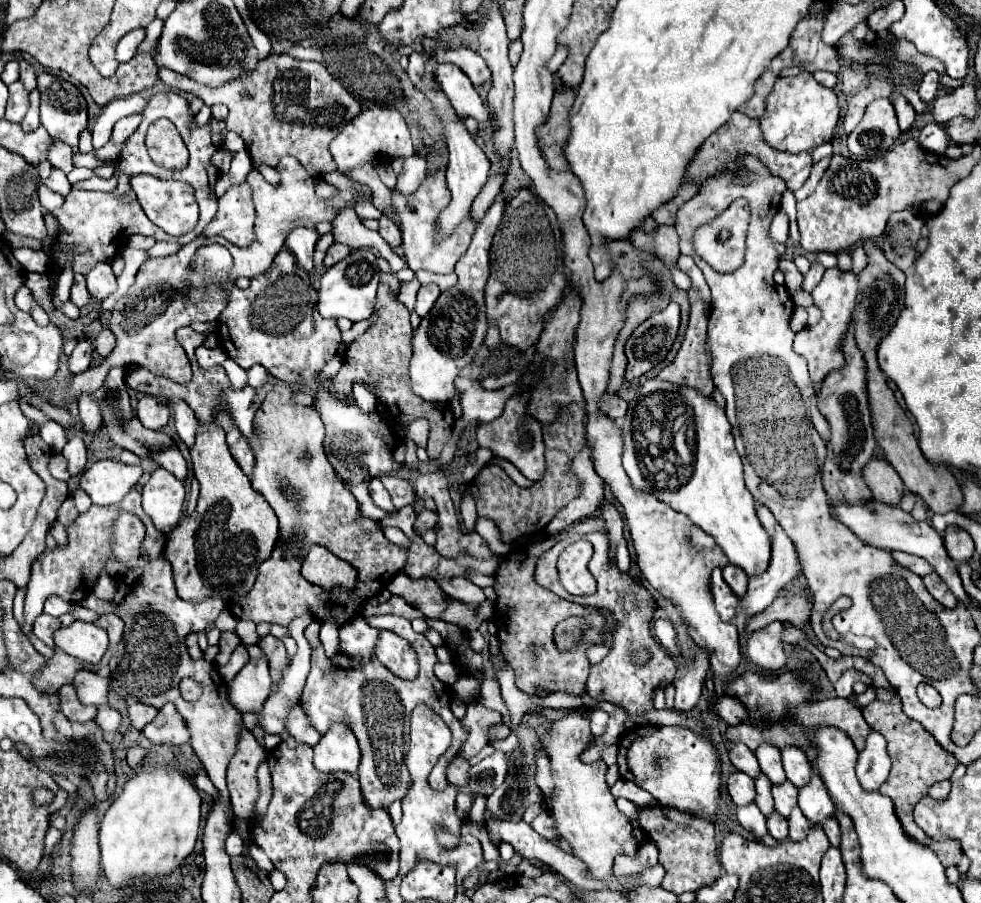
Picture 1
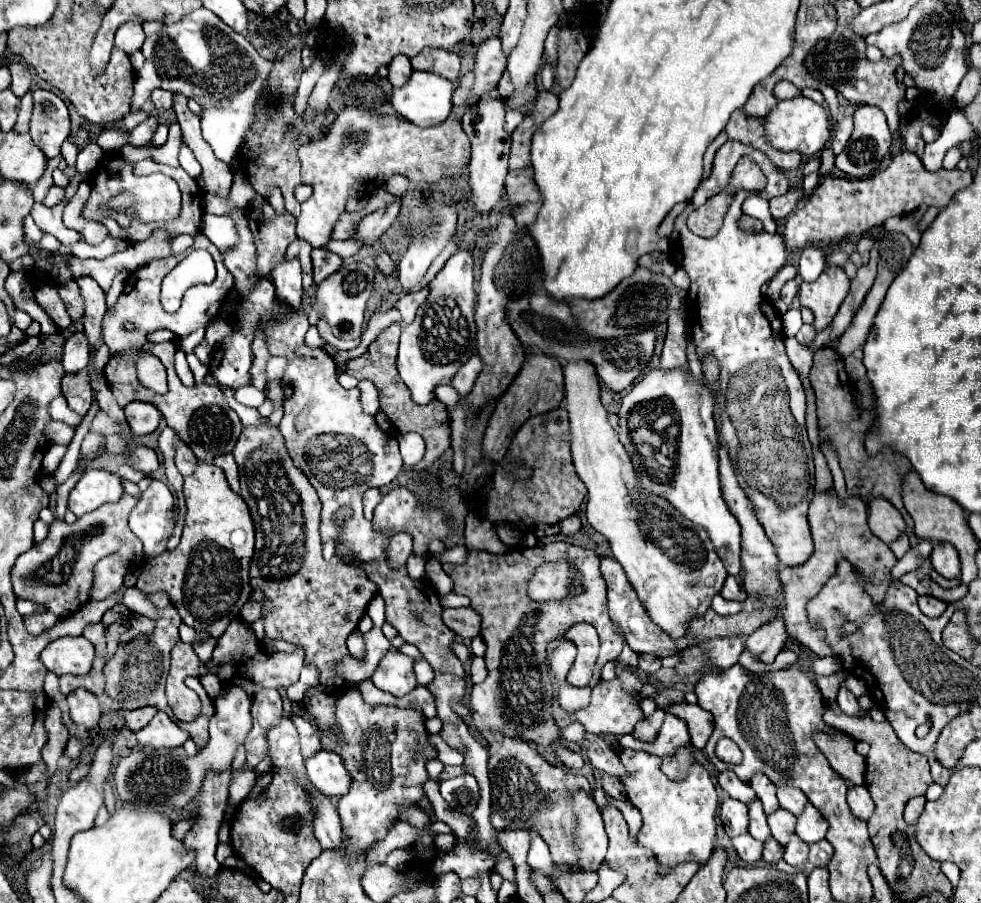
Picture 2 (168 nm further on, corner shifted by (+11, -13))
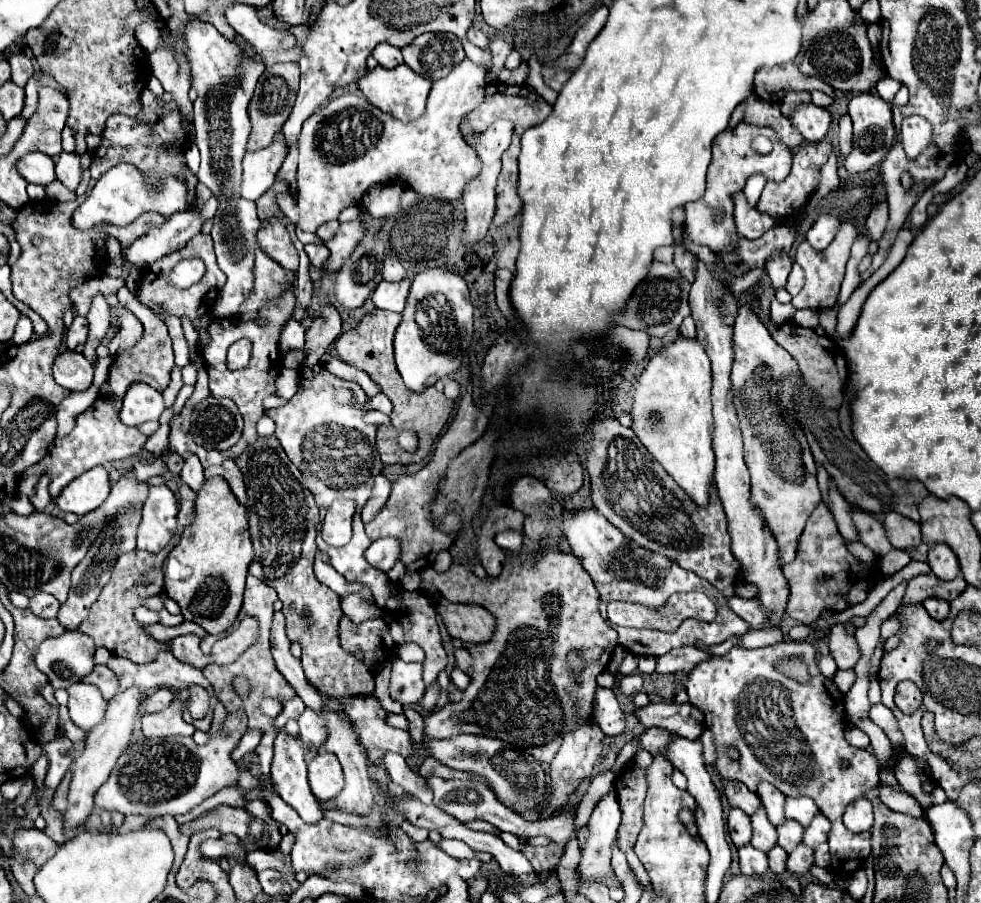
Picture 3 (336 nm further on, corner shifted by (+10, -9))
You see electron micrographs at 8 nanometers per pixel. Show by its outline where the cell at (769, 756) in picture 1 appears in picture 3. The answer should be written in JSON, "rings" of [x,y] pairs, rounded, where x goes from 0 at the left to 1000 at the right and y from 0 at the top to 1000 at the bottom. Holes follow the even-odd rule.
{"rings":[[[774,867],[772,880],[782,898],[782,905],[788,914],[796,914],[800,909],[798,903],[798,891],[800,891],[800,880],[796,880],[796,876],[792,876],[792,872],[788,872],[786,867]]]}

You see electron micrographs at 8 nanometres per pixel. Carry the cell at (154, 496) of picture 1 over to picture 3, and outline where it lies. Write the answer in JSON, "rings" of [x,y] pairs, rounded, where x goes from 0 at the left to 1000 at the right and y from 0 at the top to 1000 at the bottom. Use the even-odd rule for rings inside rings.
{"rings":[[[170,537],[154,539],[146,559],[146,575],[140,588],[140,606],[162,612],[180,588],[180,553]]]}

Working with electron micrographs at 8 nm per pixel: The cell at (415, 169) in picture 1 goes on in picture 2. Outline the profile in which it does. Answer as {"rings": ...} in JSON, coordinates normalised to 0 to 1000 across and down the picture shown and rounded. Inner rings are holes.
{"rings":[[[404,218],[404,223],[400,223],[393,231],[385,231],[373,238],[365,249],[361,265],[369,265],[371,271],[381,269],[389,258],[396,256],[396,251],[402,247],[406,236],[408,236],[408,218]]]}

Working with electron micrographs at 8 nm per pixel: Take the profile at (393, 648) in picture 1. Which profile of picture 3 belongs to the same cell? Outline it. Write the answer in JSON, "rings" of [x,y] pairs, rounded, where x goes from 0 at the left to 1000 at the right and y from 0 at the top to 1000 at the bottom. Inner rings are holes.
{"rings":[[[405,730],[399,741],[399,756],[397,756],[399,774],[407,776],[409,781],[421,781],[429,776],[431,767],[433,756],[429,752],[429,736]]]}

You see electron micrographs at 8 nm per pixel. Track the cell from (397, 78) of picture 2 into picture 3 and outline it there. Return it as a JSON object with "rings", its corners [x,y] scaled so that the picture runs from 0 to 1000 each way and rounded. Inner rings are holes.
{"rings":[[[386,48],[382,54],[380,54],[380,63],[384,65],[386,72],[390,74],[405,74],[411,70],[411,63],[409,63],[409,56],[397,48]]]}

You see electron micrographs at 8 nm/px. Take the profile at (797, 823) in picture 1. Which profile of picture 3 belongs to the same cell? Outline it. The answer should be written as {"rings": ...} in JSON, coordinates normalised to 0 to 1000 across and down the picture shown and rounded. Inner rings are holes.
{"rings":[[[819,934],[802,951],[802,965],[808,969],[823,969],[827,958],[829,958],[829,940],[821,938]]]}

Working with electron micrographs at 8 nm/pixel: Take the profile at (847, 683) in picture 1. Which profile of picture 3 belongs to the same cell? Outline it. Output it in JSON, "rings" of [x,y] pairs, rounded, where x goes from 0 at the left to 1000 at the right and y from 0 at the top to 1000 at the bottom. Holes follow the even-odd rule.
{"rings":[[[863,741],[863,743],[853,743],[851,745],[851,750],[849,750],[849,754],[851,754],[851,759],[859,765],[859,767],[863,767],[865,763],[867,763],[867,759],[872,756],[872,743],[870,741]]]}

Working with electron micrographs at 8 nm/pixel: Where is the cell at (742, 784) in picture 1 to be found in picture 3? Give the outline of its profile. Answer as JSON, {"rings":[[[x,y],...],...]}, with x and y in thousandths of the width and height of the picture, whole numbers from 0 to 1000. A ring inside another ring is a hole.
{"rings":[[[745,894],[743,905],[741,905],[741,914],[743,914],[745,931],[751,940],[766,931],[766,907],[757,898],[751,898],[749,894]]]}

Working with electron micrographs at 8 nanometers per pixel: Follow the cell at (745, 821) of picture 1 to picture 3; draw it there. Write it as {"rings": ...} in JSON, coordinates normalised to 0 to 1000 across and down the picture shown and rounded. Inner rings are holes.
{"rings":[[[759,936],[753,940],[753,958],[755,958],[755,967],[766,971],[778,971],[784,965],[782,947],[772,942],[768,936]]]}

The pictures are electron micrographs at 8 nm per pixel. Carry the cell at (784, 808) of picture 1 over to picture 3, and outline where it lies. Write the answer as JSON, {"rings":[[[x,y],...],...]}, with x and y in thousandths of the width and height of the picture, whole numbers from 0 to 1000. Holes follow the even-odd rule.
{"rings":[[[802,907],[796,916],[792,916],[792,922],[794,922],[794,936],[806,945],[819,929],[819,916],[814,911],[808,911],[806,907]]]}

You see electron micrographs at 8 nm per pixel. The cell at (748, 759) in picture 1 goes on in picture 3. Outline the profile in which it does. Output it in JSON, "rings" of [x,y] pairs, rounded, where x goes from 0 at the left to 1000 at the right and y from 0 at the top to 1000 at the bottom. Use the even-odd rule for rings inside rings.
{"rings":[[[741,867],[739,869],[739,880],[743,885],[745,894],[755,896],[757,900],[761,900],[764,905],[772,898],[772,894],[776,891],[774,883],[766,876],[761,876],[761,872],[757,867]]]}

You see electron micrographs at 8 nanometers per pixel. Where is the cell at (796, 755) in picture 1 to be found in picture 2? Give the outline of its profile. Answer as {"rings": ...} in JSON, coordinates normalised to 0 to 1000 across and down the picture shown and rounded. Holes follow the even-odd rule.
{"rings":[[[793,869],[793,887],[795,887],[795,894],[809,900],[809,903],[815,903],[815,898],[820,896],[820,889],[824,887],[822,880],[813,874],[813,872],[807,872],[807,869]]]}

